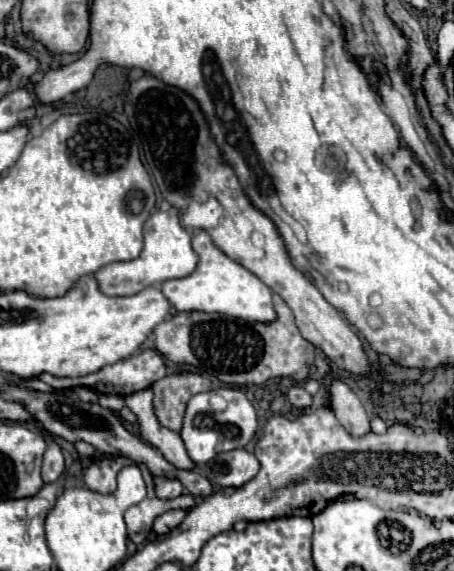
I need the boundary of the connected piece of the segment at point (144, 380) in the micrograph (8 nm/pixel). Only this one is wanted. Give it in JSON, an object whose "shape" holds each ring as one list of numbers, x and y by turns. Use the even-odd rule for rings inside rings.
{"shape":[[144,350,144,352,132,354,130,358,118,360,116,364,104,366,104,368,100,368,100,372,94,372,94,374,88,374,88,376,56,378,56,376,50,376,50,374,42,374,40,380,46,382,52,388,58,388,58,390,62,390,62,388,76,388,76,386,88,386,88,388,94,388,100,394,108,394,110,392,110,394,118,394,118,396,128,396,132,392,138,392,138,390,144,390,144,388,152,386,154,382,158,382,164,376,166,376,166,368,164,368,164,362,162,362,160,354,156,350]]}

